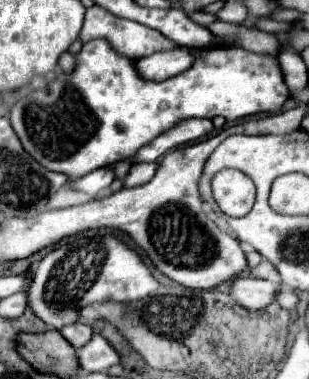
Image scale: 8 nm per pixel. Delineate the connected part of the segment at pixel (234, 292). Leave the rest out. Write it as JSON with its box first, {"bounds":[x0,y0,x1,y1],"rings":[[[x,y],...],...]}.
{"bounds":[231,276,283,310],"rings":[[[241,276],[231,282],[231,296],[247,310],[261,310],[275,302],[277,292],[283,290],[283,284],[257,280],[251,276]]]}

